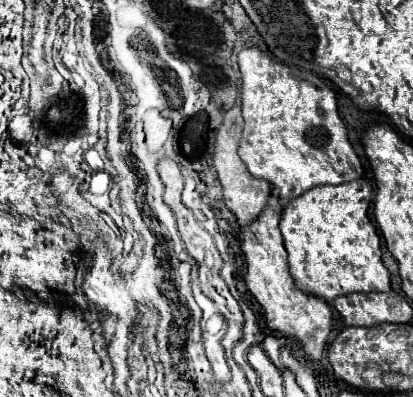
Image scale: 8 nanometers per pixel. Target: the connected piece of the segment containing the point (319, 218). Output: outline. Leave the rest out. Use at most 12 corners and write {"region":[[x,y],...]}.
{"region":[[365,179],[291,199],[281,235],[303,293],[389,291]]}

